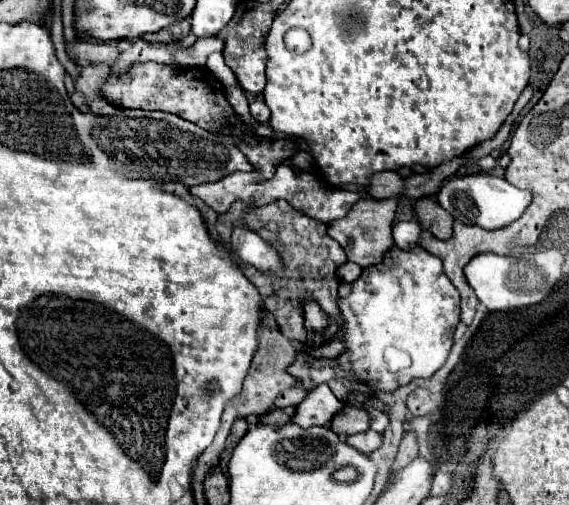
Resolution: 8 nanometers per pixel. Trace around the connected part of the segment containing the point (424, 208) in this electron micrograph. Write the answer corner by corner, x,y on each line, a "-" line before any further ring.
421,198
415,202
415,214
419,224
429,230
435,238
449,240
453,236
453,218
431,198

